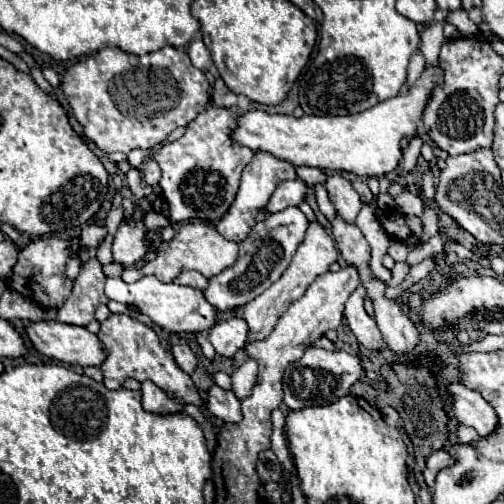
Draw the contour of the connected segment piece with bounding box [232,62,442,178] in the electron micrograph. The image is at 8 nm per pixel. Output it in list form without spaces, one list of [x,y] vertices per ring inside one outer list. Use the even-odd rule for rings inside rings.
[[[436,62],[436,64],[428,64],[422,76],[410,88],[402,88],[398,96],[384,100],[364,112],[348,114],[348,116],[302,116],[300,120],[296,120],[294,116],[266,114],[262,110],[252,110],[238,118],[238,128],[234,130],[232,138],[242,146],[250,146],[254,152],[258,150],[272,152],[276,158],[288,160],[294,166],[314,166],[326,172],[352,172],[356,176],[380,178],[398,168],[402,160],[402,138],[412,140],[418,134],[418,126],[422,122],[426,102],[430,102],[430,94],[438,86],[442,86],[442,66]]]

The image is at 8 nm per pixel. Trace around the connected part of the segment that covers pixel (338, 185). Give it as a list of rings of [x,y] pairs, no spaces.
[[[330,174],[326,180],[326,190],[336,208],[336,214],[344,222],[356,222],[362,202],[360,202],[360,196],[356,194],[356,190],[352,188],[352,184],[346,178],[342,178],[340,174]]]

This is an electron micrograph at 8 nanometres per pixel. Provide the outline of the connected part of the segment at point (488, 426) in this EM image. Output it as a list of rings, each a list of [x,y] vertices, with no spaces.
[[[452,384],[448,386],[450,394],[454,396],[454,414],[464,426],[472,426],[482,438],[488,438],[498,428],[498,416],[494,408],[474,390]]]

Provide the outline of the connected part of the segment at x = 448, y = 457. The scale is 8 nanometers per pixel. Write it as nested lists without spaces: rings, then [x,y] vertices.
[[[442,448],[442,450],[432,452],[432,454],[428,456],[428,460],[426,460],[426,474],[424,474],[424,476],[426,476],[426,484],[428,484],[428,488],[434,486],[436,474],[438,474],[442,468],[452,466],[454,462],[456,462],[456,458],[454,458],[454,454],[450,454],[448,448]]]

